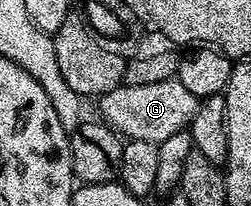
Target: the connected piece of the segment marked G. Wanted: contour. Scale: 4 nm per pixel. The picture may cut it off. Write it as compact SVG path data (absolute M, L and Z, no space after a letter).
M176 78L152 82L152 86L126 84L97 97L96 100L99 110L102 111L101 119L115 132L132 140L143 140L157 145L162 144L164 138L172 138L172 134L187 131L187 122L196 114L199 103L199 97L183 93L182 83Z

